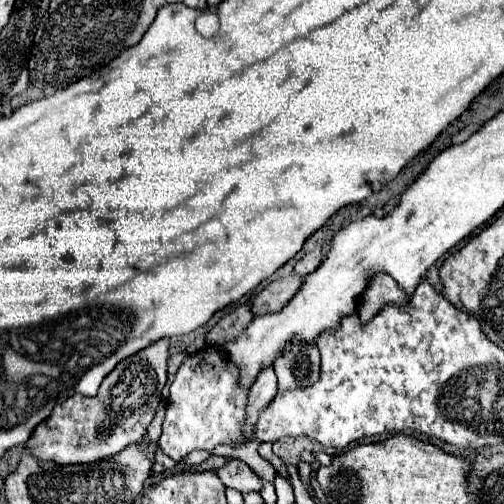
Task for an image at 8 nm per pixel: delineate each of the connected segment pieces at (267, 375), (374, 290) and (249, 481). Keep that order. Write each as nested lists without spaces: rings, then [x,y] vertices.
[[[267,366],[261,370],[261,374],[257,376],[255,384],[251,386],[251,394],[249,394],[249,416],[247,416],[247,424],[245,424],[245,432],[249,432],[249,428],[253,428],[261,408],[265,408],[267,400],[273,398],[277,394],[277,376],[273,366]]]
[[[385,272],[373,274],[365,288],[365,294],[359,300],[359,318],[369,322],[385,306],[407,306],[409,294]]]
[[[229,458],[227,464],[223,468],[217,470],[217,476],[221,478],[221,482],[229,488],[235,488],[239,492],[259,492],[261,490],[261,480],[257,478],[257,474],[241,460],[237,458]]]

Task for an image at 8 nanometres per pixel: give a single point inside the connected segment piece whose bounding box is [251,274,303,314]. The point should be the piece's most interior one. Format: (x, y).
(273, 297)

